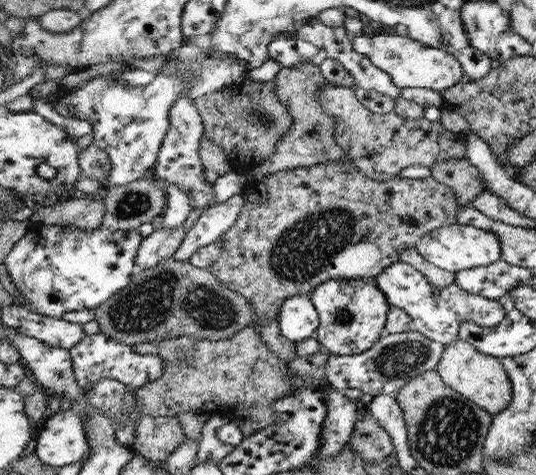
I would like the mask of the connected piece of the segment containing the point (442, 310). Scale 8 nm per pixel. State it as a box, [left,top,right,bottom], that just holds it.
[375,261,505,346]

